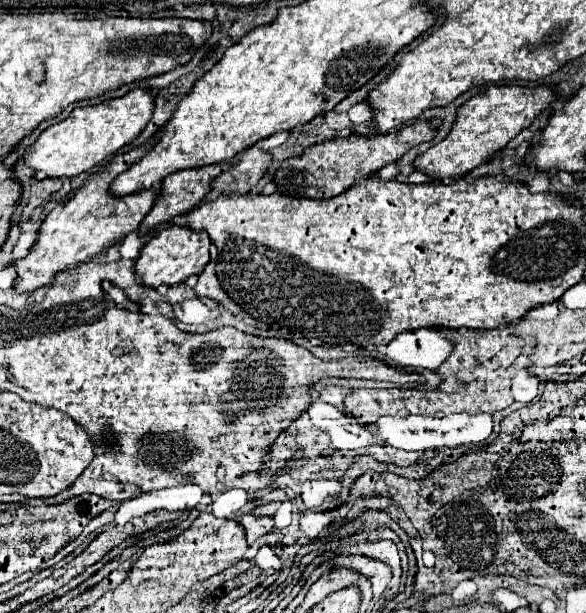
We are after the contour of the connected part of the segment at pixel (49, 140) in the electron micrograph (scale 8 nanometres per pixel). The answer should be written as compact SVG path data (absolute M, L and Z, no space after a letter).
M131 90L123 98L107 100L97 106L77 106L63 122L47 128L33 146L25 152L25 164L35 172L45 172L49 178L79 176L91 170L119 148L131 144L149 124L155 108L155 94L151 90Z

